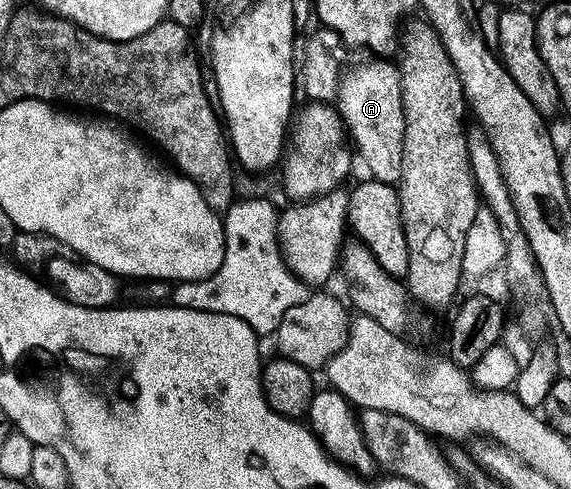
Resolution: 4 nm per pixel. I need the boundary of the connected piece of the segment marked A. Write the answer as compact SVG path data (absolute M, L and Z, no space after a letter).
M371 59L356 69L348 68L339 82L337 108L349 130L354 148L367 160L367 169L376 181L395 185L401 175L405 115L403 88L398 68L387 59Z

